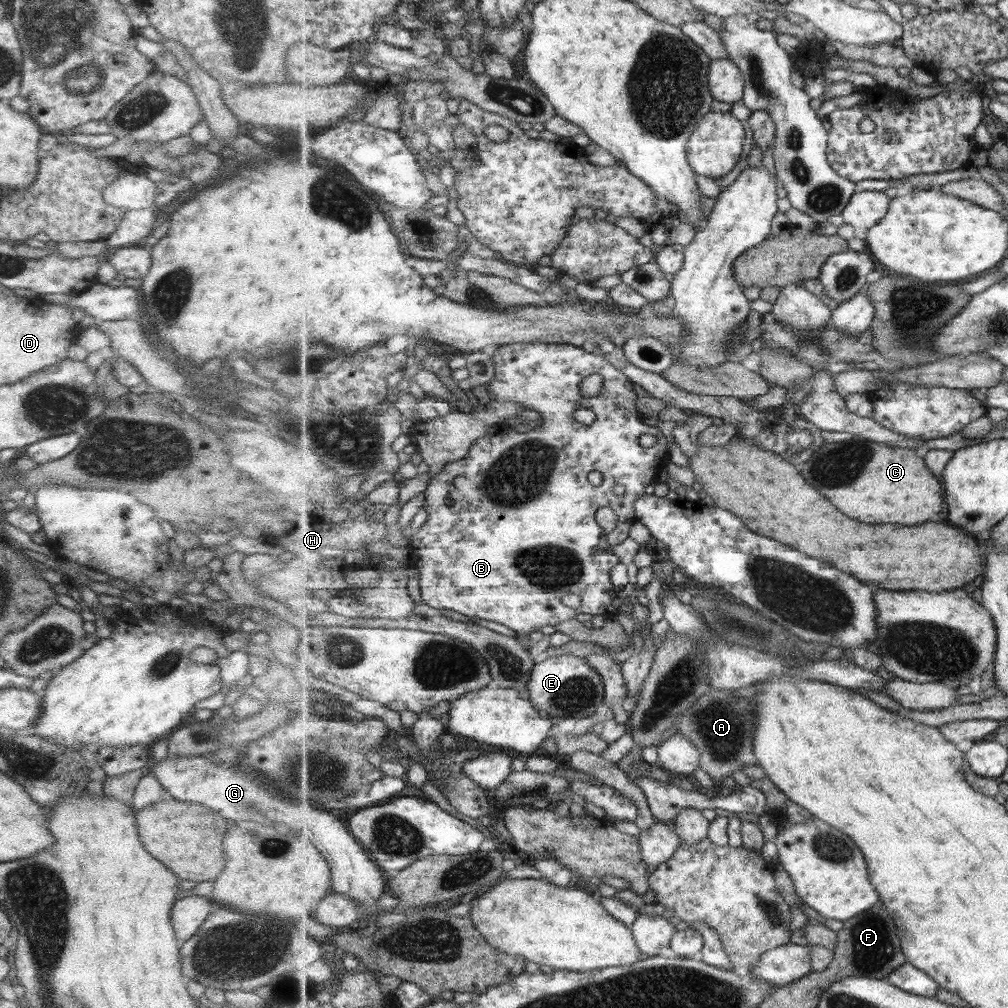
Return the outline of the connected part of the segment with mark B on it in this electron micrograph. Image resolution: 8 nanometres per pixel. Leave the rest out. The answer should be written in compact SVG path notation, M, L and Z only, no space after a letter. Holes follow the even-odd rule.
M525 342L517 344L508 344L490 350L492 360L494 361L494 376L495 378L487 385L494 396L493 404L506 404L508 402L518 402L527 410L535 410L542 416L542 424L534 430L528 432L517 432L499 428L492 434L487 434L484 438L477 439L471 445L469 454L461 460L447 463L446 467L440 472L431 477L427 482L427 488L424 490L425 501L423 506L428 512L427 524L413 534L409 546L414 547L413 554L417 556L416 568L419 574L419 587L421 597L429 606L436 609L449 609L464 614L471 618L482 618L493 622L501 623L507 628L512 629L515 633L531 634L543 626L555 626L559 622L575 618L587 618L591 615L603 614L606 617L613 617L619 612L619 607L613 604L614 591L617 588L612 581L612 568L615 568L620 563L620 558L612 551L612 546L621 544L626 538L630 537L632 526L635 523L636 502L645 495L647 488L647 480L649 484L657 482L657 474L659 468L665 464L668 459L667 442L670 439L665 436L665 433L655 425L649 426L643 422L643 412L637 410L635 402L637 402L637 392L633 388L633 382L621 372L614 364L611 364L603 355L598 352L589 353L583 350L583 345L580 342L576 345L572 343L544 343L544 342ZM591 374L601 374L605 382L603 392L599 396L593 398L585 398L581 395L581 382L583 378L591 376ZM579 408L587 408L594 411L596 419L590 425L583 424L579 420L575 420L575 410ZM643 434L652 434L657 438L656 445L645 448L641 444L641 436ZM591 472L600 472L603 476L602 483L597 487L589 482L589 474ZM621 484L625 486L625 493L617 495L613 492L613 488ZM603 506L609 506L618 515L618 524L614 530L605 534L605 530L597 524L595 520L595 512ZM565 594L576 594L581 598L581 607L577 609L570 608L567 604L561 602L561 598Z

